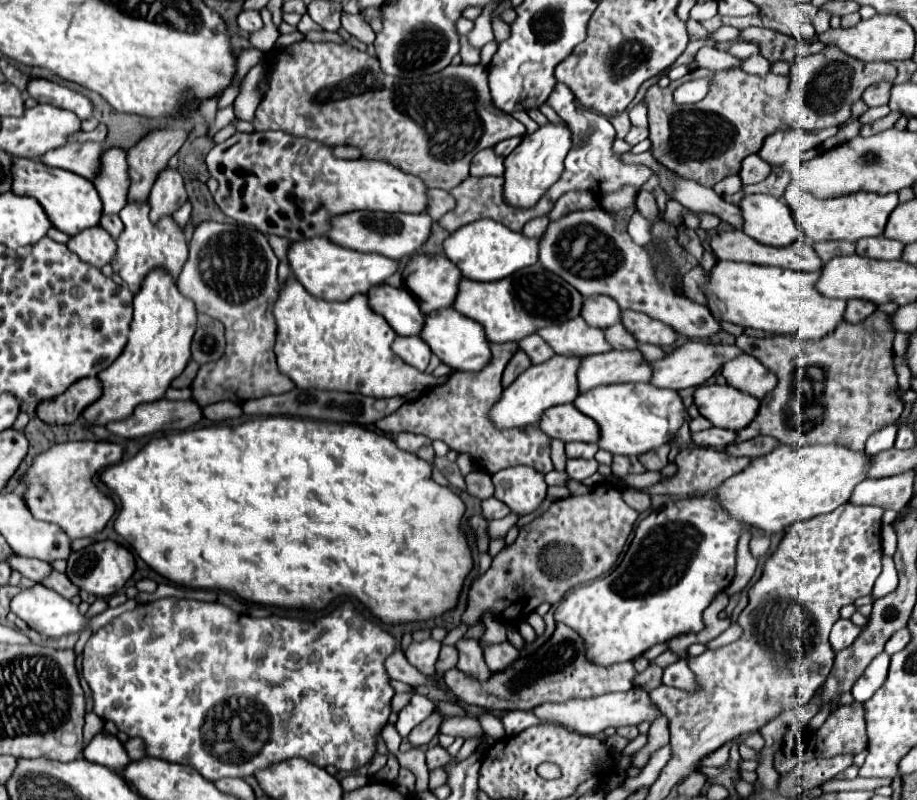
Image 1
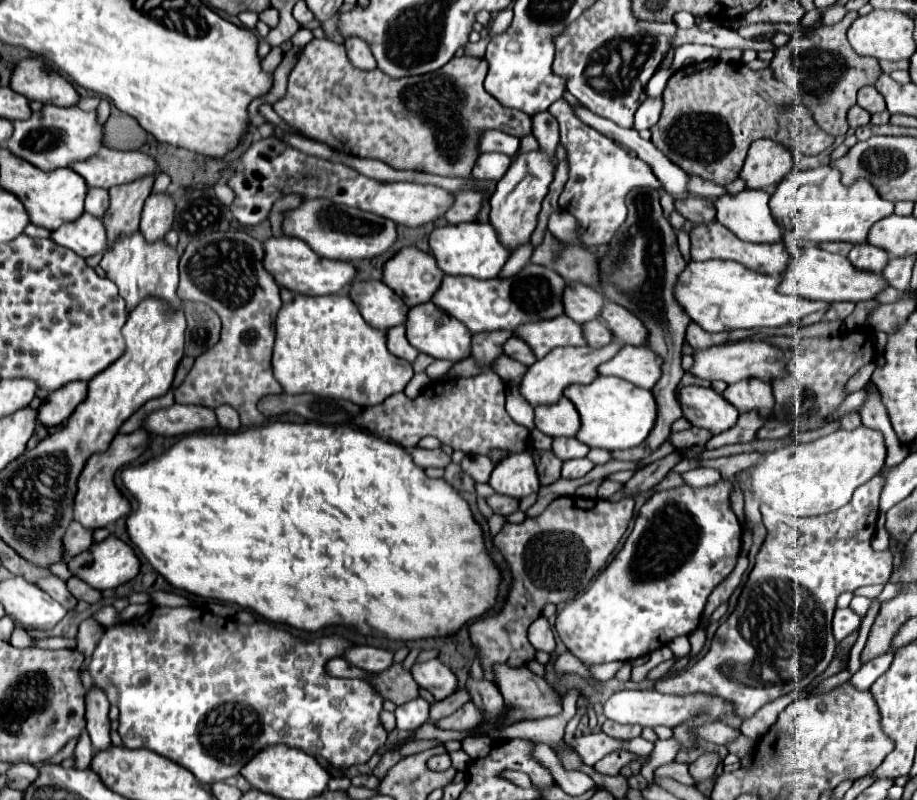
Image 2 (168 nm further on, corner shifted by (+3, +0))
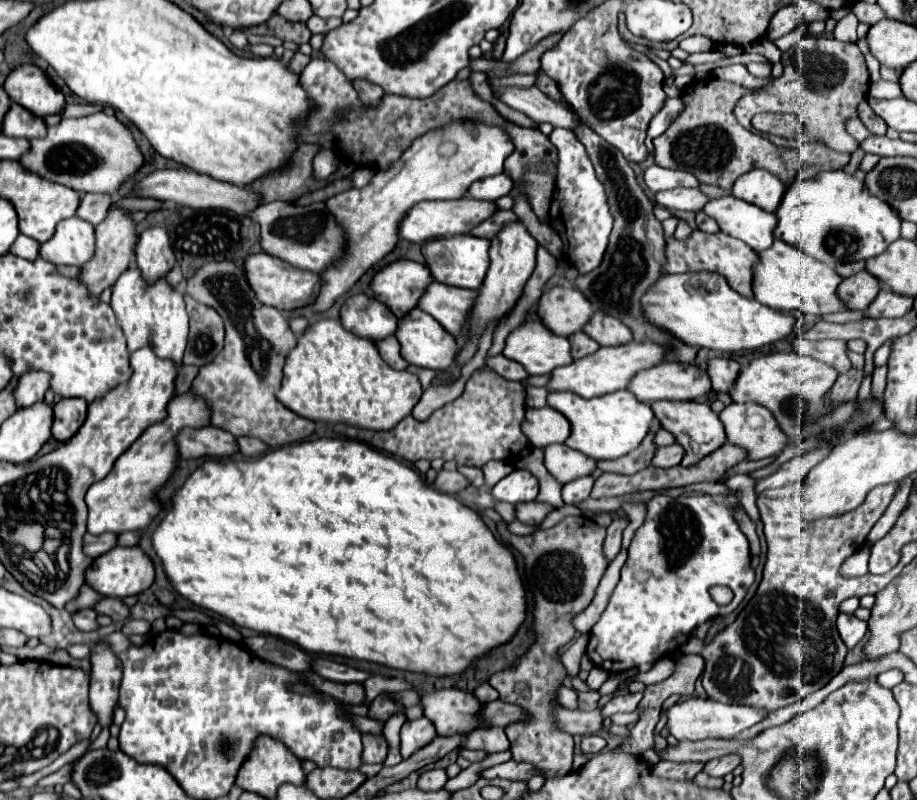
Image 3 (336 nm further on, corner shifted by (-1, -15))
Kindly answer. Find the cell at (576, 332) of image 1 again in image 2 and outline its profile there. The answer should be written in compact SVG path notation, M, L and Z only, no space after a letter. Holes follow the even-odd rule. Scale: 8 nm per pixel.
M554 317L550 321L538 321L534 325L522 325L516 335L534 349L538 359L546 357L554 347L588 345L582 333L582 325L570 317Z

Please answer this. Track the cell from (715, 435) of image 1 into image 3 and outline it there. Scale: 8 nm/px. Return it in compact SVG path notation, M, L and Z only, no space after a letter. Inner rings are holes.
M670 444L670 446L664 446L664 448L658 448L656 450L652 464L654 466L660 466L660 468L678 466L680 460L682 460L682 456L684 456L684 448L678 446L678 444Z

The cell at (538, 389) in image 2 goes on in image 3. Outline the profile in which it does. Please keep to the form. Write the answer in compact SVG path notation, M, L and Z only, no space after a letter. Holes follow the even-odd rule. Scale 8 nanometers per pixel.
M632 340L632 344L622 344L622 346L608 346L608 348L598 348L598 352L584 356L580 360L574 360L568 366L560 366L552 372L552 380L548 384L548 390L570 390L580 394L582 398L594 398L594 396L602 396L614 390L622 390L626 388L626 384L630 384L630 380L646 370L652 368L654 364L662 364L662 346L660 344L650 344L650 342L636 342Z

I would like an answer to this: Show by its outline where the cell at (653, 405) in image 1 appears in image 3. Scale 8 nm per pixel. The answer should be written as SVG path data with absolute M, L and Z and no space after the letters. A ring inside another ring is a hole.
M616 390L590 400L572 392L548 392L546 402L570 422L572 432L564 444L594 460L614 460L632 452L648 434L650 422L654 418L652 408L636 400L630 390Z

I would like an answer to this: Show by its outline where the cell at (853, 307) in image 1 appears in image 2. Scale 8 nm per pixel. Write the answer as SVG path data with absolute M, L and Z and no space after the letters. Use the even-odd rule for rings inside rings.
M832 303L826 311L828 321L844 321L854 311L854 303Z

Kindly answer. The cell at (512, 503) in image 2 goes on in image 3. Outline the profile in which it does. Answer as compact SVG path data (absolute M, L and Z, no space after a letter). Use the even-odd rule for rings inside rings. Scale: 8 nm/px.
M530 502L530 504L518 504L518 520L520 522L526 522L526 524L540 524L552 510L556 510L554 506L550 504L544 504L544 502Z

